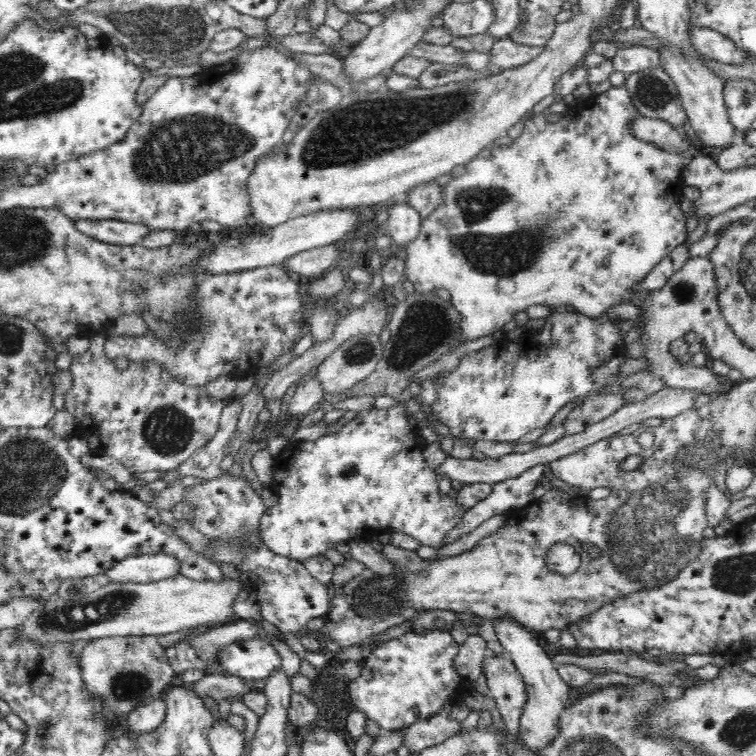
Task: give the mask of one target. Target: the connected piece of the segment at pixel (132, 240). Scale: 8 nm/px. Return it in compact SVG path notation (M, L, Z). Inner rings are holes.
M116 219L78 220L75 222L75 228L96 240L106 241L108 244L127 245L141 243L142 238L146 238L150 232L154 231L149 225L140 222Z

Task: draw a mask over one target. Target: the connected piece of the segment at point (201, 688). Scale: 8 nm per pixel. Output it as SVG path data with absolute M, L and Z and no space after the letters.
M206 673L198 682L190 686L194 696L204 701L206 698L215 702L229 696L242 696L252 690L248 679L235 675L220 675Z

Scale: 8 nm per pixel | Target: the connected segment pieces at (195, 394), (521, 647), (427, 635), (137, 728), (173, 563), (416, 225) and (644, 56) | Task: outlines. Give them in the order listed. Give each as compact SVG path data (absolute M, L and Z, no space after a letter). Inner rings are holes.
M102 330L102 336L92 336L89 350L74 356L69 368L73 384L64 394L65 409L72 413L77 421L76 437L86 440L90 451L98 456L116 458L132 474L178 469L196 452L204 449L220 432L224 402L222 399L208 396L204 386L180 384L168 371L152 361L131 361L125 370L119 370L114 362L108 362L103 349L108 335Z
M502 615L492 621L497 638L504 650L509 652L515 667L526 681L528 700L525 712L519 720L519 735L526 743L526 748L529 748L535 755L543 745L547 745L551 741L557 732L555 720L566 710L569 690L572 686L562 681L552 660L540 646L540 642L532 636L530 630L524 628L520 621L510 615Z
M411 630L397 638L389 639L383 643L374 645L370 655L365 659L366 665L364 666L364 675L354 679L353 681L349 681L344 692L351 698L352 704L356 707L356 711L366 714L366 718L375 721L380 728L392 731L402 728L403 726L410 726L410 724L414 724L417 720L426 720L427 718L441 714L442 710L444 710L444 704L446 704L446 702L450 702L452 698L462 701L464 700L464 696L466 696L466 694L470 694L470 690L474 688L474 683L470 682L470 680L462 678L460 673L458 673L458 669L456 669L456 665L454 665L454 660L458 658L458 652L460 652L460 645L454 641L454 638L450 635L450 632L422 632Z
M163 697L147 706L140 706L128 716L128 733L132 736L152 733L158 728L167 714L167 705Z
M158 553L153 555L130 556L115 566L108 568L104 575L110 583L146 584L172 578L182 572L180 561L173 555Z
M404 198L387 208L389 217L387 220L387 235L392 240L395 248L405 248L419 236L422 219L419 212L412 208Z
M632 45L630 48L619 47L612 58L614 71L622 72L626 80L634 72L642 72L648 68L662 69L659 51L647 46Z

